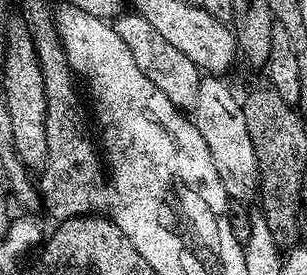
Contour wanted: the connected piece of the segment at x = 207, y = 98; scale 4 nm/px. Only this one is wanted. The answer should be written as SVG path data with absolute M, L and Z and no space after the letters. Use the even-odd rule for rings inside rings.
M221 77L202 78L199 85L199 97L195 97L195 105L191 108L191 118L199 129L199 137L207 141L207 149L211 152L211 161L215 161L215 173L219 173L219 181L223 181L223 189L230 200L249 199L259 191L259 172L255 145L251 141L251 133L245 128L245 118L241 112L239 99L229 92L226 80Z

